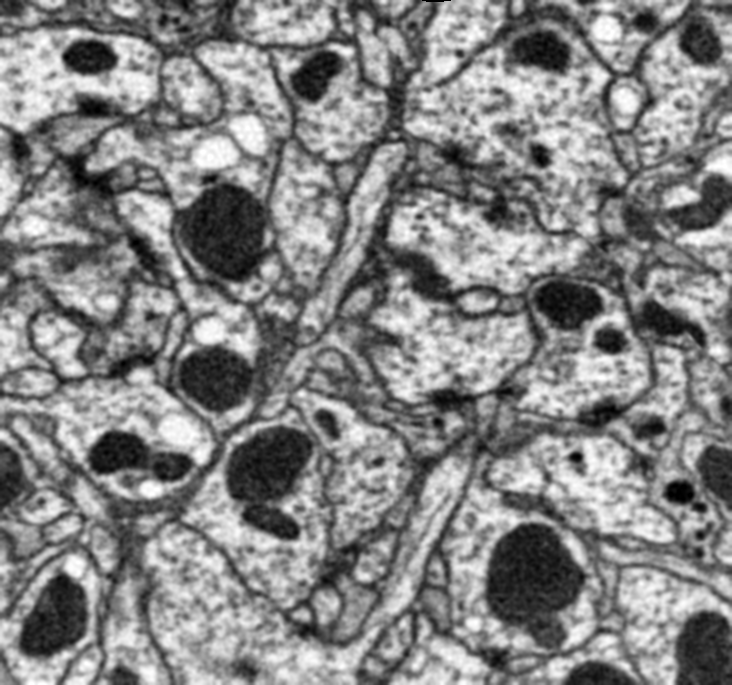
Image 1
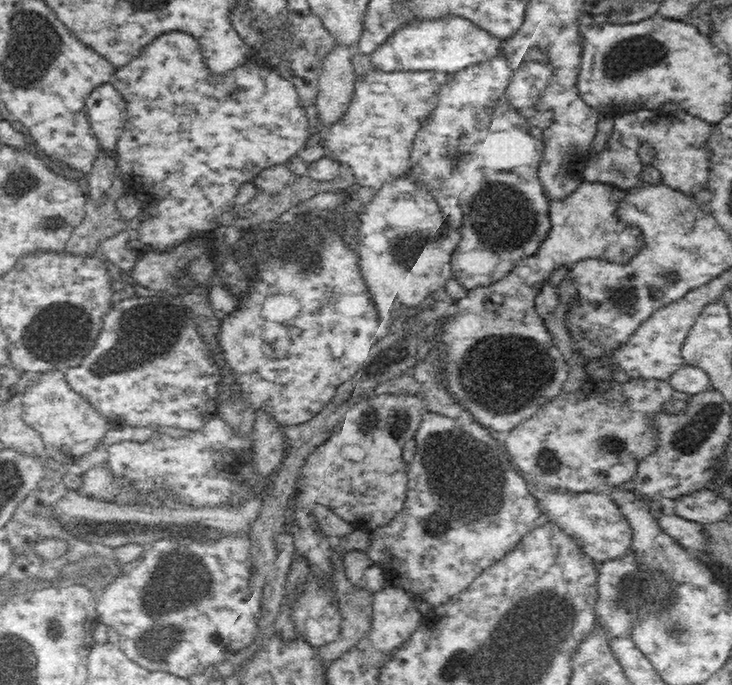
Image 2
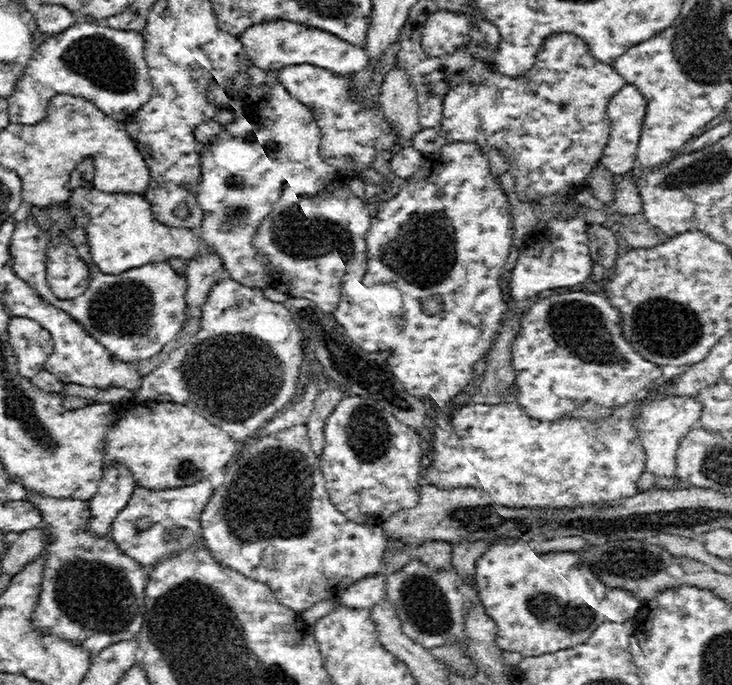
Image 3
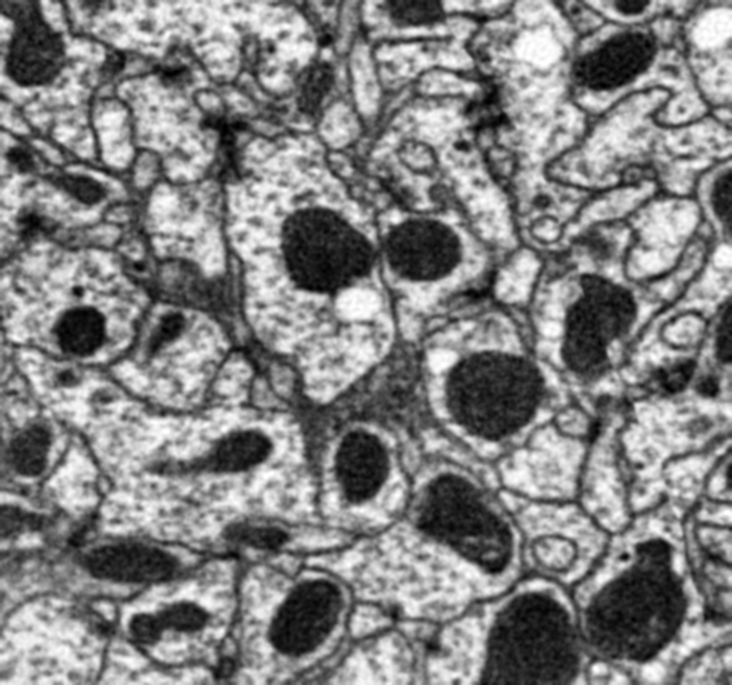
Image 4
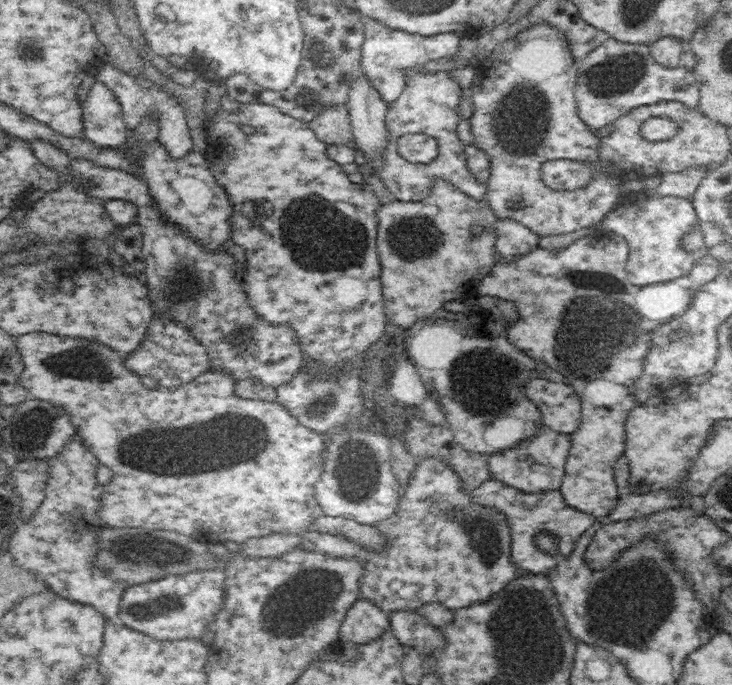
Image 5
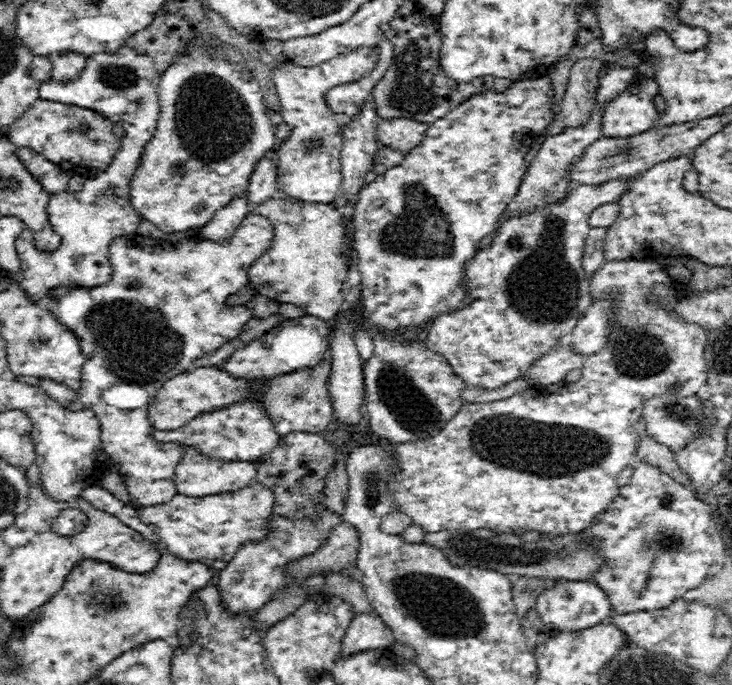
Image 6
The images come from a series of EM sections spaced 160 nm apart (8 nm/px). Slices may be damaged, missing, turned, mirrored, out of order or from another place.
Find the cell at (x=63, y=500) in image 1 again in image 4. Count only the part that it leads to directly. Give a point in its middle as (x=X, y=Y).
(x=726, y=515)

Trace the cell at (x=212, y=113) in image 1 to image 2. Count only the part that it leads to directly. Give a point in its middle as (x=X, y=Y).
(x=530, y=82)

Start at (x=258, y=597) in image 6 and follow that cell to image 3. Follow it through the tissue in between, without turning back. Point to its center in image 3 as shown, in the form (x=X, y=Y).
(x=271, y=522)

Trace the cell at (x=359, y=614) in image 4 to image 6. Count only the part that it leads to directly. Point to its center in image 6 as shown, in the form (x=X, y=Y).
(x=366, y=632)

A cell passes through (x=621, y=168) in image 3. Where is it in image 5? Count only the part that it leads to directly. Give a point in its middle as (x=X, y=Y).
(x=103, y=122)

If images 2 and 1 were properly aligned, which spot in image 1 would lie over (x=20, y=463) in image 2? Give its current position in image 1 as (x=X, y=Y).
(x=694, y=443)

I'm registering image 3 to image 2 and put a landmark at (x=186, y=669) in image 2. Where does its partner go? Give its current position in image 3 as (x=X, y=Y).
(x=532, y=650)

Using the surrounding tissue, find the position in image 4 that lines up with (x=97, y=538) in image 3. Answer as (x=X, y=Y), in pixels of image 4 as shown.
(x=633, y=556)

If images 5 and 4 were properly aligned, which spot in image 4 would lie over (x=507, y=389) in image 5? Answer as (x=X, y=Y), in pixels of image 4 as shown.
(x=512, y=400)

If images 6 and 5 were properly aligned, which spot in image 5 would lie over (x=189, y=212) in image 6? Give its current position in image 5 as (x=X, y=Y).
(x=542, y=212)

